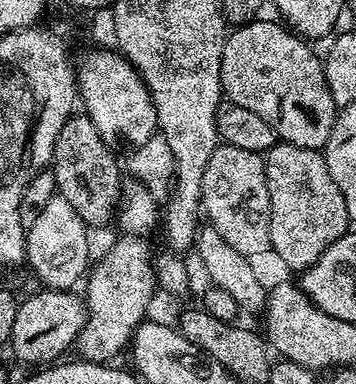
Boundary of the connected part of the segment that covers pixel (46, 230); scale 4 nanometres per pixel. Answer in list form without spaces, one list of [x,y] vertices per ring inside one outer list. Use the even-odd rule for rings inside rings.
[[[54,195],[52,202],[44,206],[40,218],[36,218],[36,222],[32,222],[32,226],[26,229],[26,264],[38,275],[38,280],[42,283],[39,285],[50,290],[70,290],[75,287],[73,284],[78,279],[79,283],[87,275],[92,264],[92,256],[90,260],[90,240],[86,237],[86,232],[88,233],[88,226],[80,218],[80,214],[72,210],[72,205],[64,197]]]

